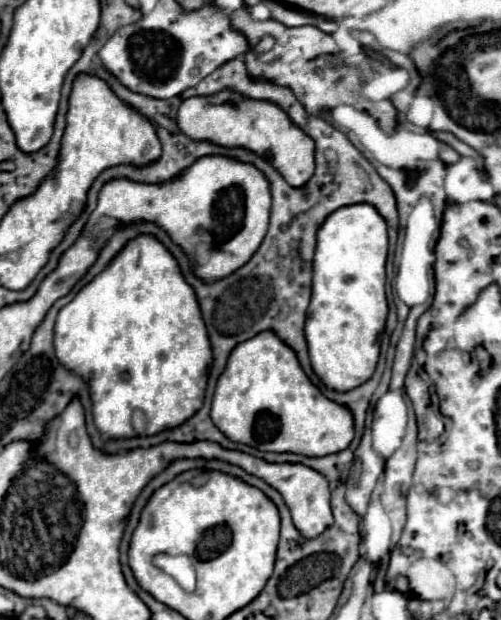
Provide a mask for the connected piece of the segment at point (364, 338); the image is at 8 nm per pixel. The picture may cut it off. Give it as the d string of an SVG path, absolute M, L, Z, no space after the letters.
M369 203L345 205L333 211L317 231L317 251L313 259L313 295L307 311L305 337L309 345L311 367L319 379L335 391L349 391L365 383L379 359L379 335L385 329L385 261L387 261L387 225L381 213Z

